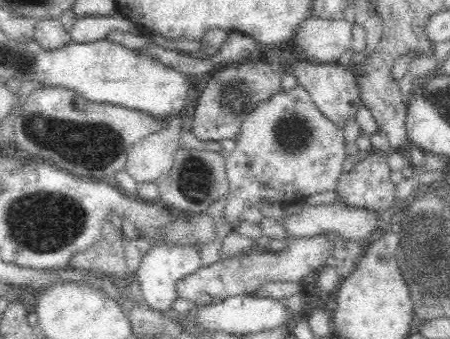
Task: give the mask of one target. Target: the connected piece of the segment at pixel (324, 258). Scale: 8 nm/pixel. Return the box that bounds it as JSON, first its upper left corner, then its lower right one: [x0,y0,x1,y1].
[177,236,332,306]

